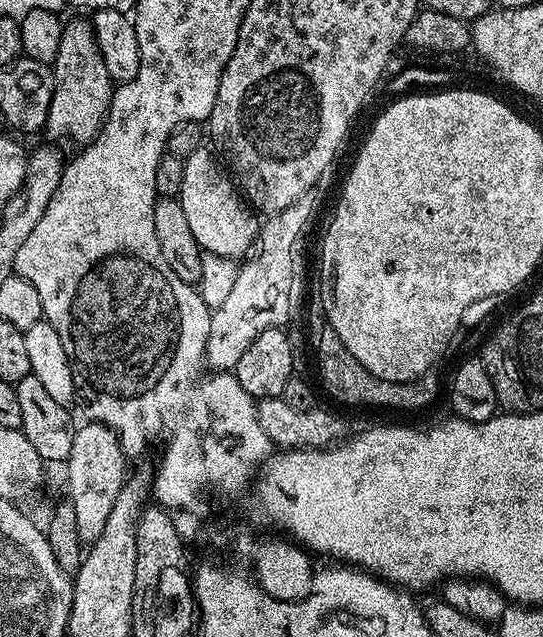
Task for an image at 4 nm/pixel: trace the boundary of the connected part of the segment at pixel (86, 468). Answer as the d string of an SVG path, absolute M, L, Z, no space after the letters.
M89 420L86 423L85 427L75 429L71 456L67 459L67 467L69 466L67 498L74 502L81 541L92 544L103 532L103 526L107 524L107 516L111 516L115 496L119 496L119 488L123 488L127 477L127 469L125 470L127 459L115 431L101 422Z

